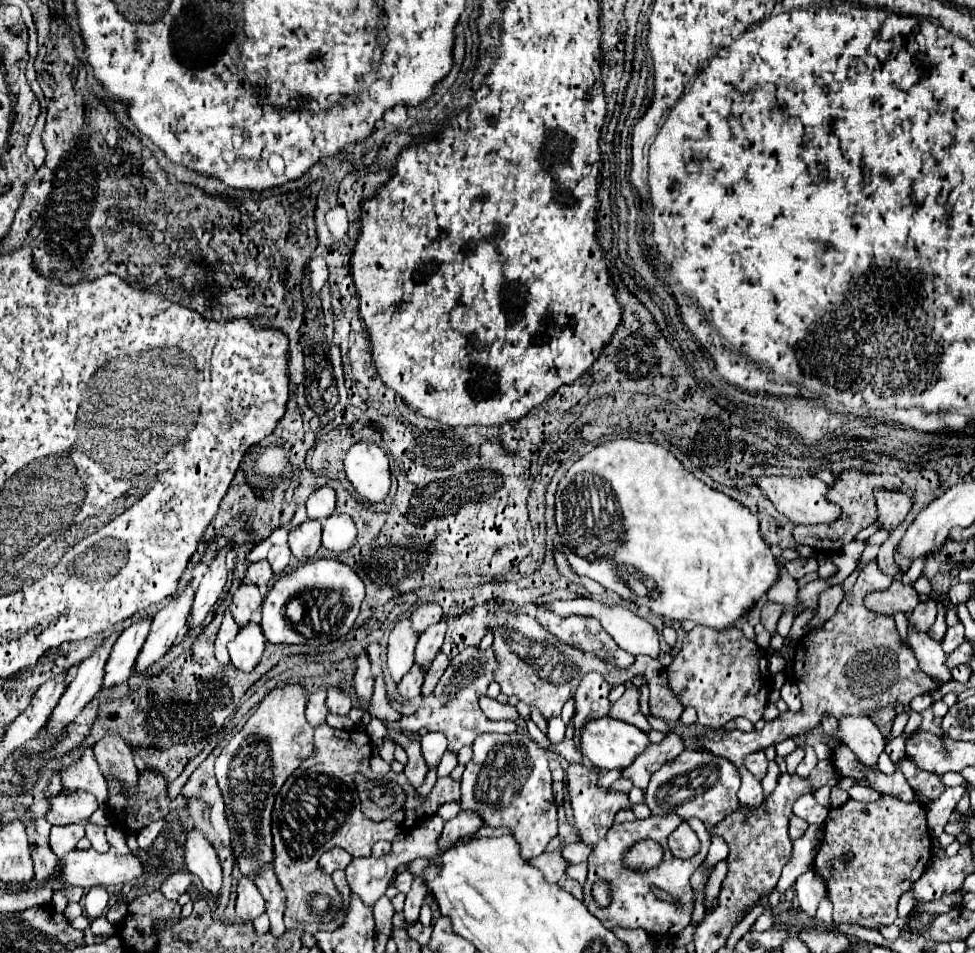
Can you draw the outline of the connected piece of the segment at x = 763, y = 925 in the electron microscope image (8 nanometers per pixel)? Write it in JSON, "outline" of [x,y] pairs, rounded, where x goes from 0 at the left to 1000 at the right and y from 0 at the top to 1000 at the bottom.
{"outline":[[[784,939],[779,945],[782,945],[782,950],[784,950],[784,957],[776,963],[770,974],[771,977],[774,976],[777,978],[791,975],[795,971],[793,957],[790,956],[790,952],[788,952],[788,939]]]}

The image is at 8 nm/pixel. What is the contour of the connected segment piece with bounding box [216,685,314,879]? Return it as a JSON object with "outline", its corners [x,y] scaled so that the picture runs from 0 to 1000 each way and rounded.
{"outline":[[[293,719],[277,725],[265,740],[263,748],[222,796],[222,817],[232,843],[238,891],[244,899],[248,918],[254,918],[254,922],[281,910],[279,847],[283,832],[322,786],[322,765],[312,752],[314,736],[316,731],[308,719]]]}

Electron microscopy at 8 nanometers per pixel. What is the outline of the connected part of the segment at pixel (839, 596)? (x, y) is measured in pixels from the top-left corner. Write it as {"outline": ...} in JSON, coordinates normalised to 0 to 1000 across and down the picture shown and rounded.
{"outline":[[[855,614],[841,623],[838,642],[835,648],[825,658],[825,667],[832,661],[843,657],[855,645],[859,635],[864,632],[866,624],[867,621],[863,614]]]}

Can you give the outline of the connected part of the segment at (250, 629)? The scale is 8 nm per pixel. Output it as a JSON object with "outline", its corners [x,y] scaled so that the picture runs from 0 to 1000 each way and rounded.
{"outline":[[[254,654],[254,658],[248,658],[242,671],[234,675],[238,698],[248,706],[258,706],[269,692],[271,679],[273,671],[269,666],[267,656]]]}

